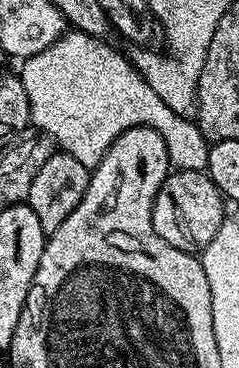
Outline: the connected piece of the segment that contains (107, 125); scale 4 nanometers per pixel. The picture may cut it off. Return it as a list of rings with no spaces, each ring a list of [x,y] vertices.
[[[67,31],[52,45],[45,47],[45,51],[22,62],[21,80],[25,87],[25,95],[29,95],[31,125],[38,132],[48,133],[62,152],[73,155],[80,163],[85,163],[89,170],[94,170],[95,166],[101,163],[111,144],[120,135],[142,125],[161,135],[175,169],[206,170],[209,142],[198,124],[189,119],[181,119],[181,115],[177,115],[177,111],[173,111],[173,107],[168,107],[157,95],[157,91],[149,87],[149,83],[136,71],[134,64],[128,58],[126,61],[113,46],[106,45],[107,43],[106,40],[90,37],[78,31]]]

